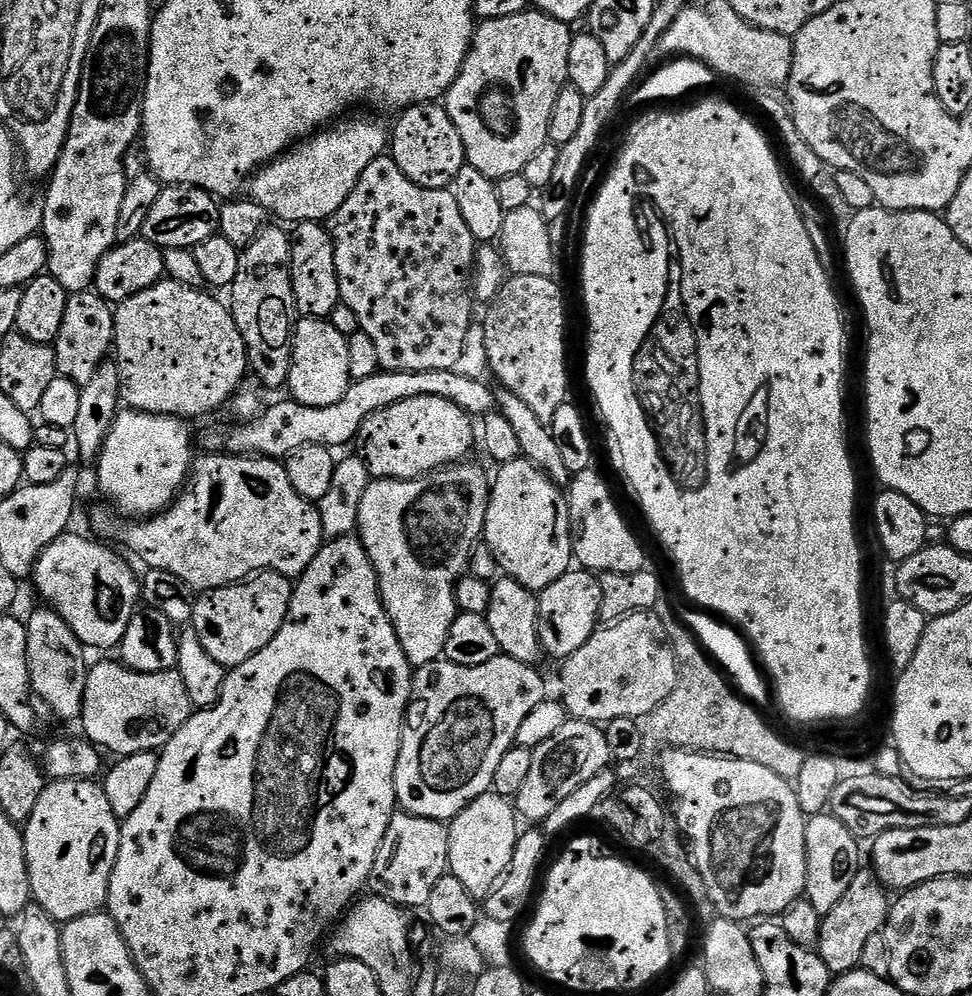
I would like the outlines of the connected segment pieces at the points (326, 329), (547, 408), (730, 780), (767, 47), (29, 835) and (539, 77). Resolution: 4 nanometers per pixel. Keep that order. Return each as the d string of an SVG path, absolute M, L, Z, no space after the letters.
M297 319L292 333L290 378L286 385L287 391L292 391L289 392L291 399L302 406L334 406L334 402L342 402L352 382L348 337L334 330L331 319Z
M509 275L505 279L504 285L500 287L499 294L491 300L487 305L488 317L482 320L484 325L484 333L486 334L486 354L488 355L488 367L491 375L497 376L501 380L503 387L507 391L518 394L518 398L522 398L522 402L526 402L526 406L530 406L530 410L534 410L534 414L538 414L538 418L544 424L551 425L554 414L558 414L558 406L562 406L569 399L568 396L568 312L564 309L564 292L555 284L552 276L517 276Z
M673 748L665 753L660 760L660 772L664 775L664 780L668 783L673 798L676 799L674 819L690 849L692 859L696 861L696 868L702 874L702 882L706 882L706 890L710 890L710 898L714 902L717 913L725 920L756 922L761 918L776 918L787 912L792 904L804 896L806 886L806 817L799 806L795 787L778 774L774 774L774 770L770 770L766 766L758 766L758 762L682 748Z
M727 6L721 8L721 12L716 13L681 11L670 30L660 39L659 55L664 55L664 58L700 60L721 77L729 76L744 84L787 85L794 67L793 41L782 34L774 34L770 30L747 24L737 12Z
M95 779L91 780L53 780L45 783L42 790L42 798L38 798L38 806L30 814L28 823L23 825L24 849L26 850L26 866L30 874L30 886L32 887L32 899L39 904L46 914L50 914L57 922L67 922L74 918L82 918L86 914L94 914L101 911L108 903L108 887L110 886L110 874L114 872L114 862L118 858L118 846L120 845L120 825L114 810L110 810L110 802L106 802L106 794L103 787Z
M529 10L522 14L514 14L510 18L485 20L475 29L472 37L472 46L468 50L468 56L464 59L462 70L448 91L446 107L464 143L464 158L466 163L474 166L474 170L482 170L482 174L486 174L486 178L498 181L510 174L523 172L526 162L530 162L530 158L534 158L534 154L538 154L538 150L542 150L542 146L549 143L550 114L554 114L554 102L558 102L558 94L562 94L562 90L568 84L570 42L574 35L573 29L570 30L568 28L571 27L565 21L556 20L553 16L548 16L545 12L539 10Z

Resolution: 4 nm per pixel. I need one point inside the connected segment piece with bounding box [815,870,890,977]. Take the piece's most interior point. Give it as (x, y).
(863, 912)

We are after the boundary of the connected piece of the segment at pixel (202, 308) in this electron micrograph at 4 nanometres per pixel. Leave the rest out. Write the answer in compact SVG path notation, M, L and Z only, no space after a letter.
M167 278L159 280L150 290L142 290L142 294L134 294L134 298L126 298L126 302L115 305L116 313L116 342L114 345L114 362L120 371L120 395L123 403L129 409L137 412L149 412L155 416L208 416L211 412L216 412L224 403L231 401L236 393L241 391L244 375L249 375L250 365L248 362L248 351L246 342L238 330L238 326L232 317L231 307L220 300L215 300L213 293L208 290L182 286L182 282L174 282Z

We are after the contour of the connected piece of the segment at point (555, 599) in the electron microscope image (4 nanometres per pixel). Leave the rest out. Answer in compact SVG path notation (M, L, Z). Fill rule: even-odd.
M569 570L558 582L546 586L539 593L540 647L545 653L557 656L560 662L568 659L574 650L582 650L601 623L602 586L599 579L587 570Z

